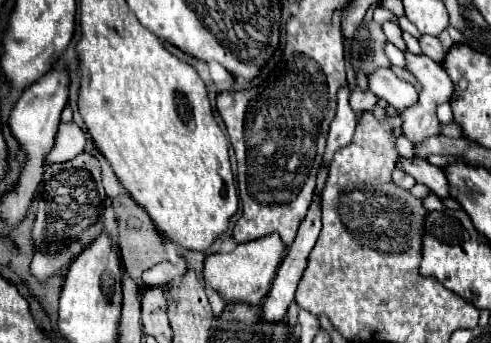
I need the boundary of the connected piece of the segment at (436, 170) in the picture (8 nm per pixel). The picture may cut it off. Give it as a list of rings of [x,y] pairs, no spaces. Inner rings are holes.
[[[401,158],[397,162],[397,168],[411,174],[417,182],[427,184],[437,198],[441,198],[441,200],[449,198],[449,182],[447,182],[445,170],[431,164],[427,158],[409,158],[409,160]]]

